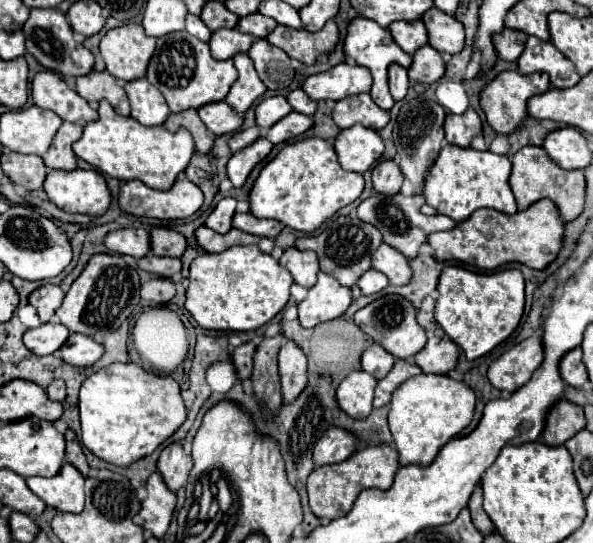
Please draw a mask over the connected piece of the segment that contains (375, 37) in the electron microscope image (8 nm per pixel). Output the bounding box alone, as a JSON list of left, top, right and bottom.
[345,17,411,111]

